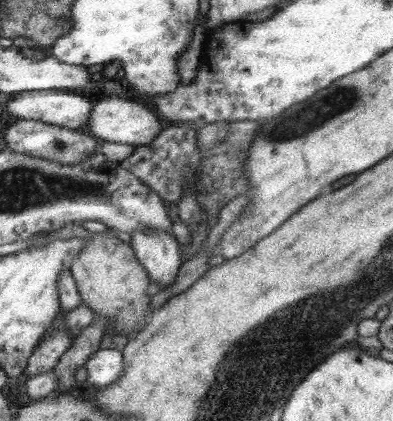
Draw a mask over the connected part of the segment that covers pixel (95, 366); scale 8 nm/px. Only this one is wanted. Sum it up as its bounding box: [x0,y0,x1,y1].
[84,349,124,388]

